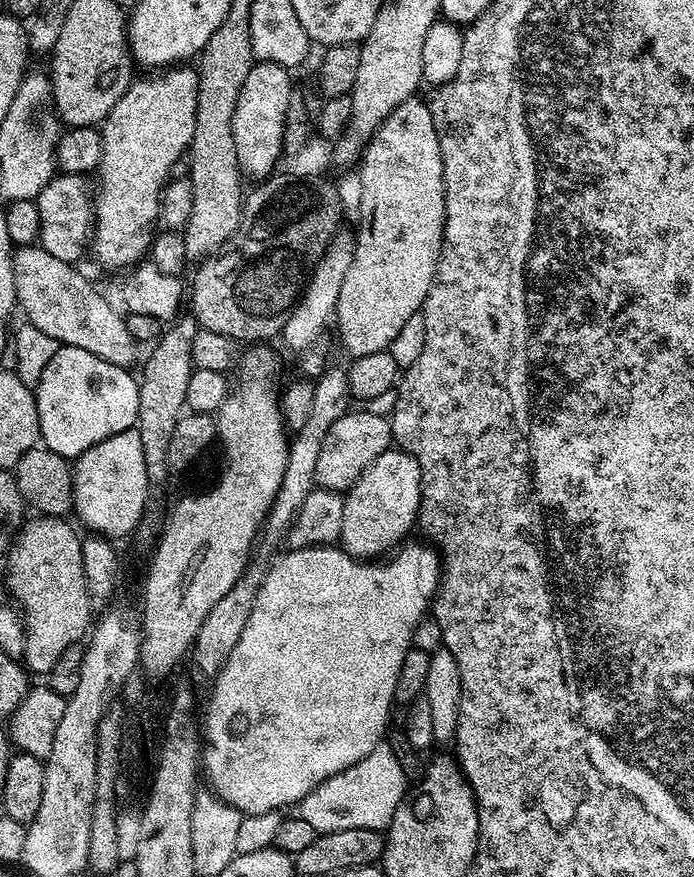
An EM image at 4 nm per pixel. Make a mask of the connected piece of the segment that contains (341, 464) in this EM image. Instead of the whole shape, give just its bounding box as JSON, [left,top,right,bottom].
[315,412,394,494]

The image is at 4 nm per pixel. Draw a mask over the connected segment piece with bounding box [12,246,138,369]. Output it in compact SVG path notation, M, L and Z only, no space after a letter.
M20 246L12 253L14 262L14 286L16 287L16 303L19 311L24 311L27 323L33 324L42 333L54 338L60 346L69 344L82 350L90 350L98 358L110 362L119 368L131 369L136 360L138 342L130 334L127 321L119 316L102 297L96 293L96 288L79 272L79 267L54 258L54 254L46 254L39 246Z

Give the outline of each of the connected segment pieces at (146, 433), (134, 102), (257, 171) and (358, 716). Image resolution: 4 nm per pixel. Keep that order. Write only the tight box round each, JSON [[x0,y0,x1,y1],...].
[[134,314,197,486],[90,66,199,268],[234,63,294,178],[202,546,426,816]]

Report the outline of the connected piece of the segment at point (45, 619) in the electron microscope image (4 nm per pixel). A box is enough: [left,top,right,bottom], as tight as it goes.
[8,514,94,674]

